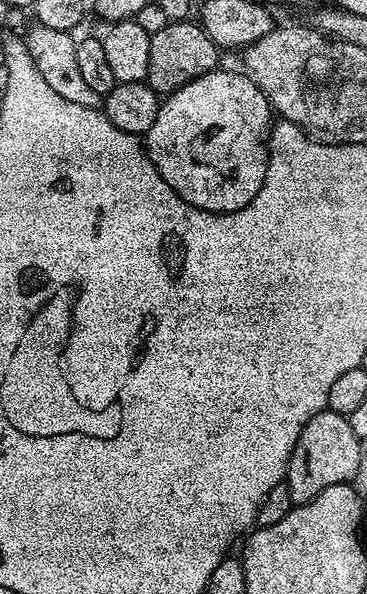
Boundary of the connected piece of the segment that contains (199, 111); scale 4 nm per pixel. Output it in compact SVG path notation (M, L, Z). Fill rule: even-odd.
M217 68L208 74L190 80L182 88L172 91L159 103L153 126L146 133L146 153L148 159L154 164L154 168L162 176L162 180L166 180L168 187L174 193L179 194L182 200L186 200L199 210L208 210L211 214L229 214L235 210L241 210L243 206L248 206L250 200L254 200L254 196L258 196L258 192L262 188L262 180L266 176L266 168L268 167L268 135L273 125L274 111L269 106L266 95L253 84L252 79L243 72L235 74L232 70Z

